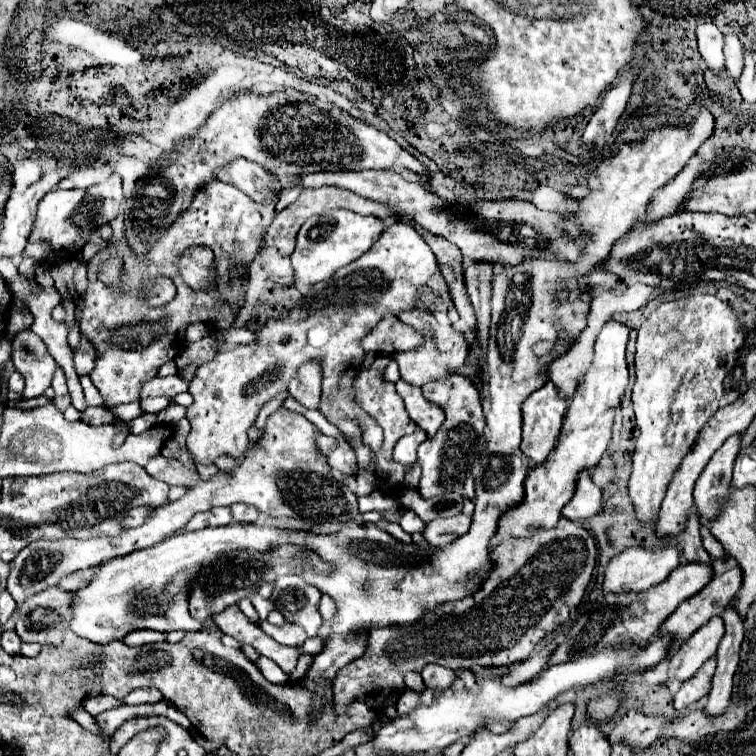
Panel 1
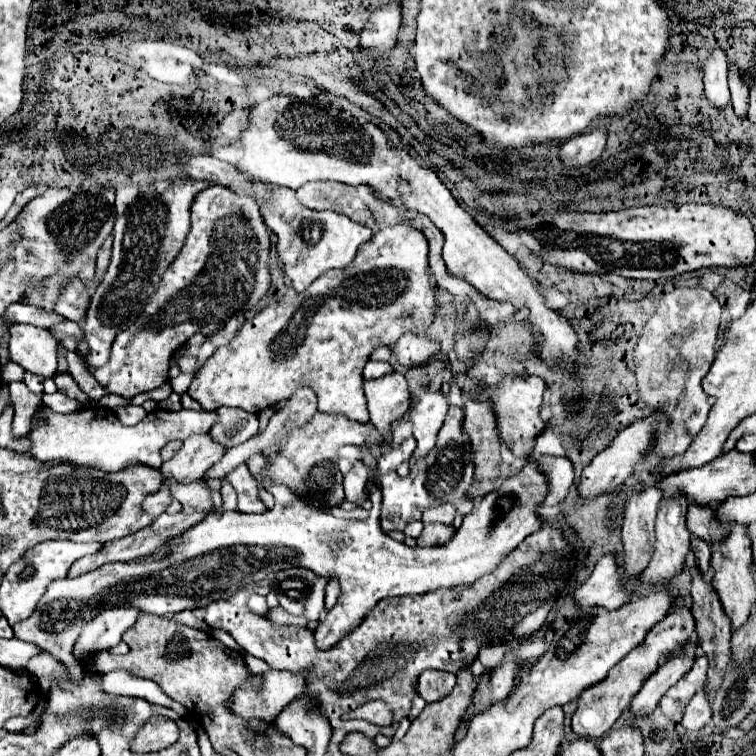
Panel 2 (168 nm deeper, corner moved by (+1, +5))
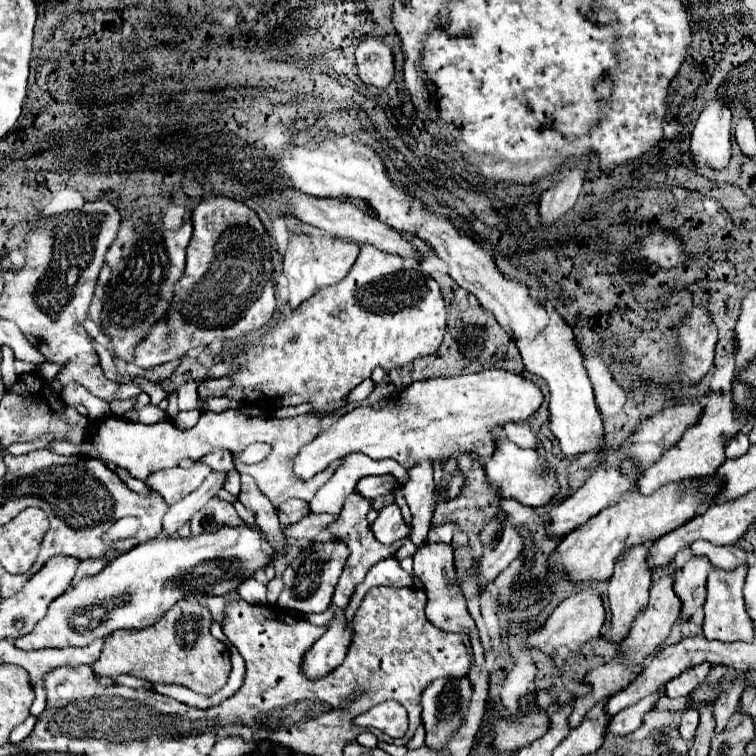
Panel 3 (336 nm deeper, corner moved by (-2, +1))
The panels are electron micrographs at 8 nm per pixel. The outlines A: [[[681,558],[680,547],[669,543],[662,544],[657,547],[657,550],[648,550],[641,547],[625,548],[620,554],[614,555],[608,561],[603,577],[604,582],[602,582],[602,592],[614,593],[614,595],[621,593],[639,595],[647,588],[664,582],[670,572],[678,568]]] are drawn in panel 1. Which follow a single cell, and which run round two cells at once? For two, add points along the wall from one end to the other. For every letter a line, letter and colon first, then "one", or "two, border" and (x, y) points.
A: one

